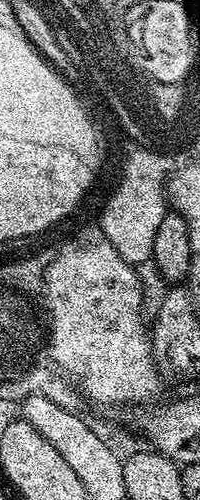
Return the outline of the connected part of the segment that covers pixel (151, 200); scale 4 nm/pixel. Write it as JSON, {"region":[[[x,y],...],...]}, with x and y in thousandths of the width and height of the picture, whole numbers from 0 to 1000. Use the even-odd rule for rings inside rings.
{"region":[[[675,306],[635,330],[620,370],[600,372],[595,386],[555,402],[550,416],[505,426],[515,458],[505,470],[535,480],[625,522],[665,534],[690,534],[710,522],[755,520],[765,502],[765,478],[785,478],[785,454],[805,454],[815,420],[795,414],[790,372],[805,370],[800,356],[815,352],[825,326],[795,312],[755,306]]]}

